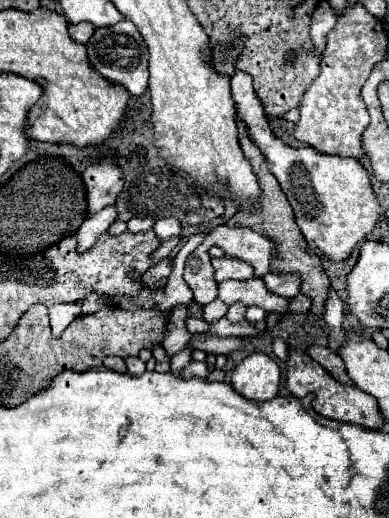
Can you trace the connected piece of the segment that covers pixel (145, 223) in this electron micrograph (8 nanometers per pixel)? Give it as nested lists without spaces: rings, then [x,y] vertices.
[[[131,218],[127,222],[127,230],[129,232],[147,232],[153,228],[153,224],[155,224],[155,220],[151,220],[151,218]]]

